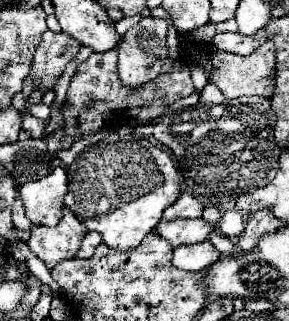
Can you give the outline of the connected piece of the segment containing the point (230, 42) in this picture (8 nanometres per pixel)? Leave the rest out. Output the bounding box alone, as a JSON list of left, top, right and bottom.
[213,29,267,54]

